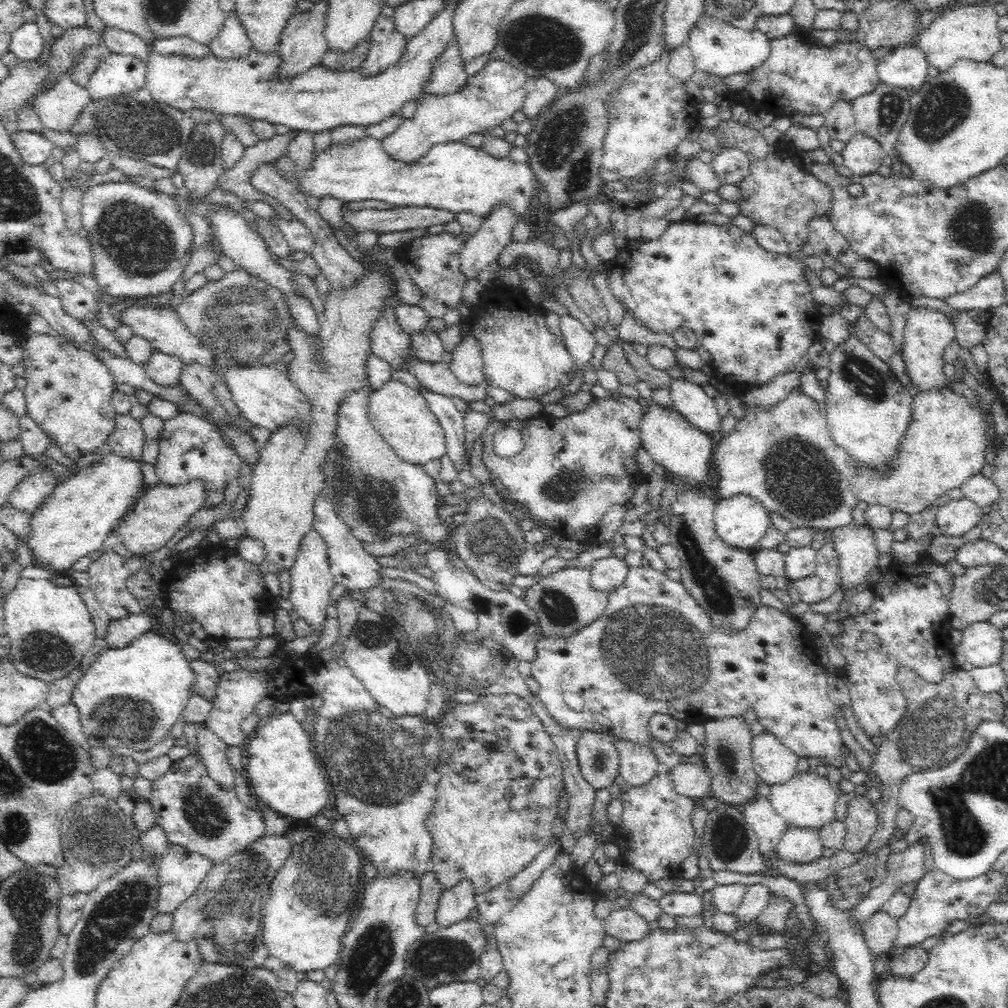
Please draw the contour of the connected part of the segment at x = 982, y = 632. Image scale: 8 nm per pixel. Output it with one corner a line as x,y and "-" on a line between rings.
988,620
973,622
961,631
962,640
958,650
966,661
975,667
999,664
1004,644
1001,628

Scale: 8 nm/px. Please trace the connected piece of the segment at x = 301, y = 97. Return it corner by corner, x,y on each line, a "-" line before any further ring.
458,2
450,3
447,10
438,14
422,32
409,39
406,53
394,65
388,66
382,72
366,74
362,69
336,70
321,63
316,64
300,74
282,77
282,56
278,51
258,51
254,46
247,50
242,58
219,58
216,54
208,54
197,58
190,55
162,55
152,48
148,52
146,84
152,98
178,111
189,112
192,109
207,110
218,114
218,117
245,117
250,120
268,122
275,126
281,124
292,131
307,131
312,134
321,131
331,132
336,126
352,125
368,127
379,124
394,116
400,115
400,110
408,100
417,102
425,95
426,82
437,64
438,58
452,42
452,16

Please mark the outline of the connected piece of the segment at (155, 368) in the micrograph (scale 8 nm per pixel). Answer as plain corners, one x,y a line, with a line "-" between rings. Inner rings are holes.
154,350
144,369
153,384
169,389
172,386
182,385
180,374
182,374
183,365
178,357
162,354

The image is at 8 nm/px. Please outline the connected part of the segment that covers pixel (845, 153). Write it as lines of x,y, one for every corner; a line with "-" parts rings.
859,131
846,143
841,155
844,158
844,172
856,178
878,172
885,157
879,142

